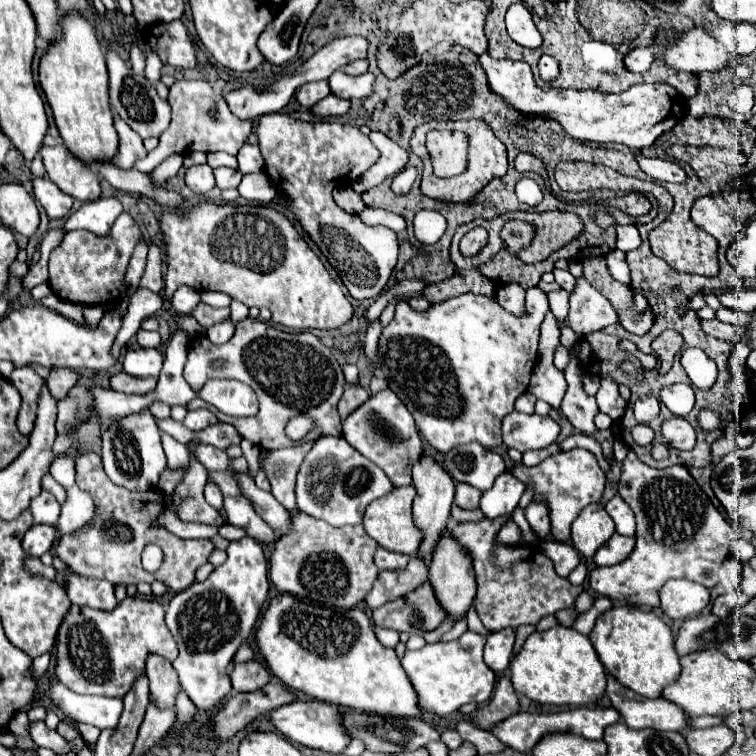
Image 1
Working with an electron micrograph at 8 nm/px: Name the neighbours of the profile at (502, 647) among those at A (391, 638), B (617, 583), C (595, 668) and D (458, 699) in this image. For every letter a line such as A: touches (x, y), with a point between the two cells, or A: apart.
A: apart
B: apart
C: touches (510, 663)
D: touches (485, 661)

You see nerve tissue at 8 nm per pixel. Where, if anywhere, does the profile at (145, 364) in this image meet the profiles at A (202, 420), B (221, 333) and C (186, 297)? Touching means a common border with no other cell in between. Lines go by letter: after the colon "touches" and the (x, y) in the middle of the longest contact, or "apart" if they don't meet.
A: apart
B: apart
C: apart

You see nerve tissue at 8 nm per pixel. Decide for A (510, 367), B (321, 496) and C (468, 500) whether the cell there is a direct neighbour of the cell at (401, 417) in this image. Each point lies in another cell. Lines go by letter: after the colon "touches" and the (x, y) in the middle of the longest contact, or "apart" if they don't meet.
A: touches (401, 401)
B: touches (369, 459)
C: apart

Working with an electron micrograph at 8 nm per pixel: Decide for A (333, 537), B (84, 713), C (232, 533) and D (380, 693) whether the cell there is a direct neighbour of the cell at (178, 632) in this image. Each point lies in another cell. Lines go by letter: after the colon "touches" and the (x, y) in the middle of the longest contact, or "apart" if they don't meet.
A: touches (267, 571)
B: apart
C: touches (238, 539)
D: touches (261, 615)

